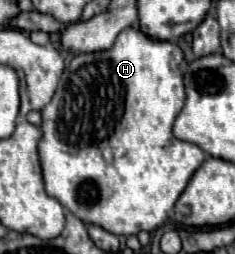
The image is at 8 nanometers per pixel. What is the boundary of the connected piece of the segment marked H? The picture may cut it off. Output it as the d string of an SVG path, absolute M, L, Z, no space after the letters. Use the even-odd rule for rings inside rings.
M128 27L126 31L122 31L116 37L116 43L114 43L112 49L96 51L96 53L78 53L78 55L74 55L74 59L70 61L70 65L64 69L64 73L60 77L60 83L58 83L58 89L56 89L52 101L42 109L42 119L44 119L42 121L42 133L44 133L44 137L42 137L40 145L38 145L38 151L40 151L40 163L42 163L46 193L50 197L56 197L68 211L72 211L74 215L78 215L84 223L100 225L100 227L104 227L106 231L110 231L114 235L130 237L130 235L138 235L140 231L152 231L152 229L158 229L160 225L164 225L166 219L168 219L168 215L170 215L170 211L174 209L176 199L184 191L186 183L190 181L190 177L194 175L194 171L206 159L204 151L198 145L188 143L188 141L180 141L172 133L174 119L180 113L180 109L184 105L184 99L186 99L184 75L182 75L182 61L184 61L184 53L182 53L182 49L176 43L152 39L146 33L142 33L138 27ZM106 147L112 149L112 161L110 163L102 155L102 151Z

